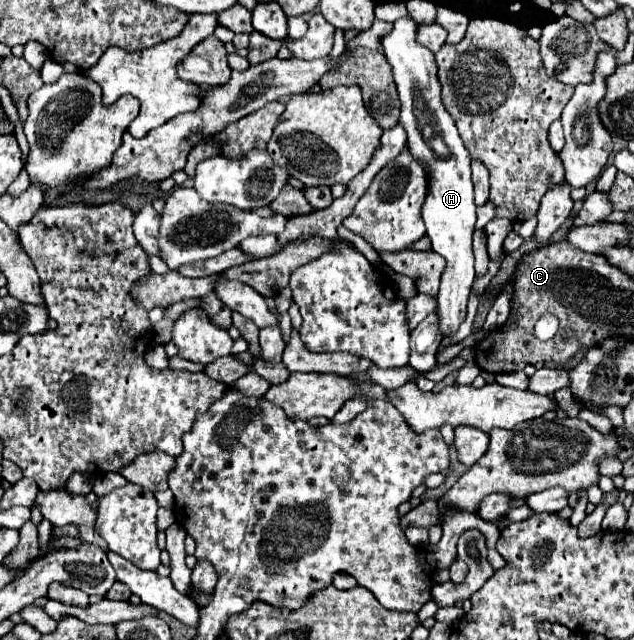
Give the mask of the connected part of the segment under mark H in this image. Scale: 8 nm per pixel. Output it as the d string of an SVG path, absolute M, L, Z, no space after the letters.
M401 17L393 23L393 29L389 35L383 37L383 55L387 59L387 63L393 69L393 79L397 85L397 93L399 93L399 101L401 101L401 119L399 123L403 125L403 129L407 131L409 137L409 149L411 155L421 161L423 165L429 167L429 195L425 199L423 205L423 221L427 225L427 237L431 239L431 247L435 253L439 253L447 265L443 271L443 279L439 285L439 295L437 295L437 303L439 303L439 323L441 323L441 331L445 337L451 337L453 333L457 333L461 321L465 319L465 307L467 307L467 299L471 293L471 285L475 281L475 267L473 267L473 249L471 249L471 235L475 231L475 203L473 203L473 183L471 183L471 157L469 151L465 149L455 121L453 117L445 111L443 103L441 103L441 85L437 79L437 65L433 59L433 53L419 45L417 39L417 23L411 17Z

